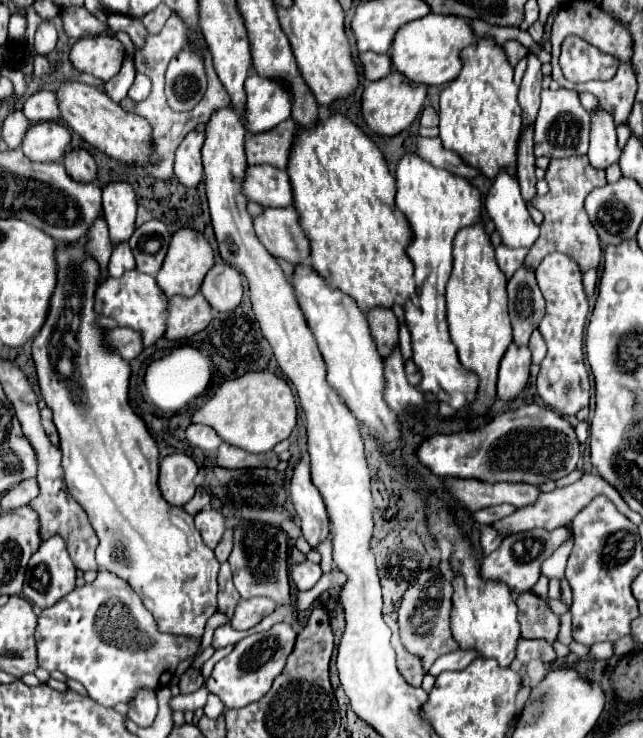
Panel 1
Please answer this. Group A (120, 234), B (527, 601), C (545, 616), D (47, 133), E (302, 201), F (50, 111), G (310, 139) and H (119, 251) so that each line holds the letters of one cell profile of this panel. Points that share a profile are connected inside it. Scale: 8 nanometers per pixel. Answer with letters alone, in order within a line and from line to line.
A
B C
D
E G
F
H

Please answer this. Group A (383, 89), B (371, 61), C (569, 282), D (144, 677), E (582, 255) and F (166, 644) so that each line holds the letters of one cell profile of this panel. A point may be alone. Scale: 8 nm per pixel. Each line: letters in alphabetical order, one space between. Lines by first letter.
A
B
C
D F
E

